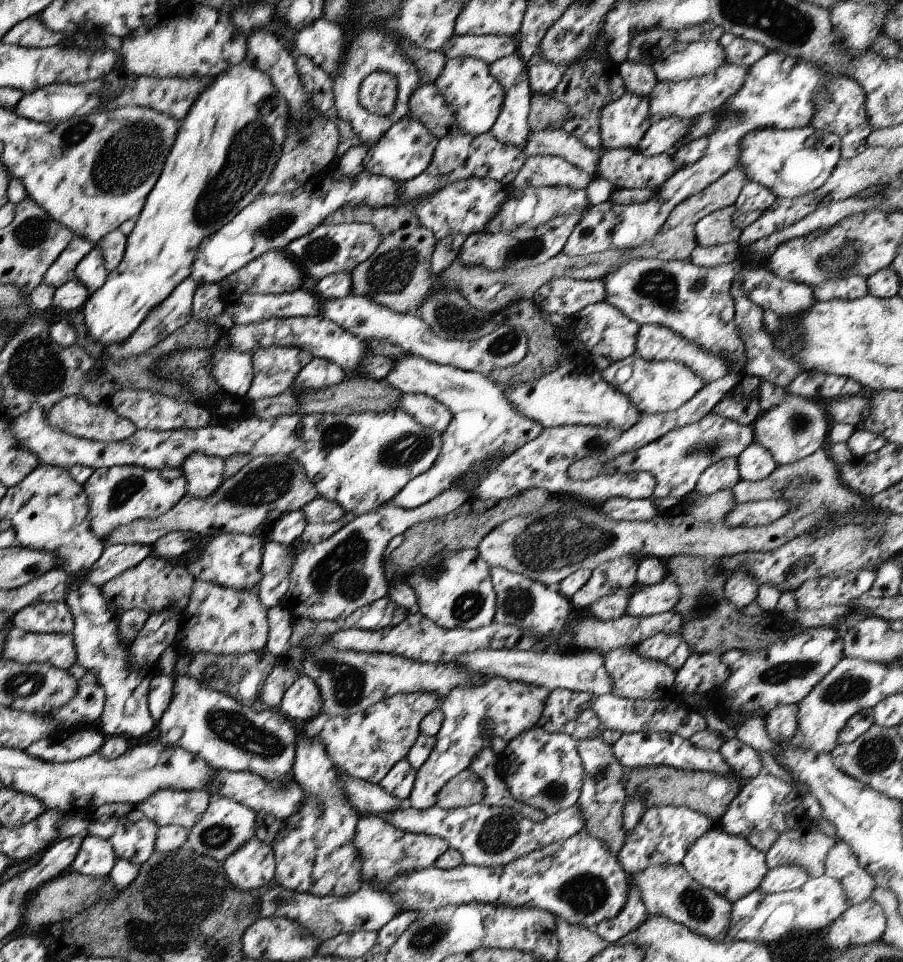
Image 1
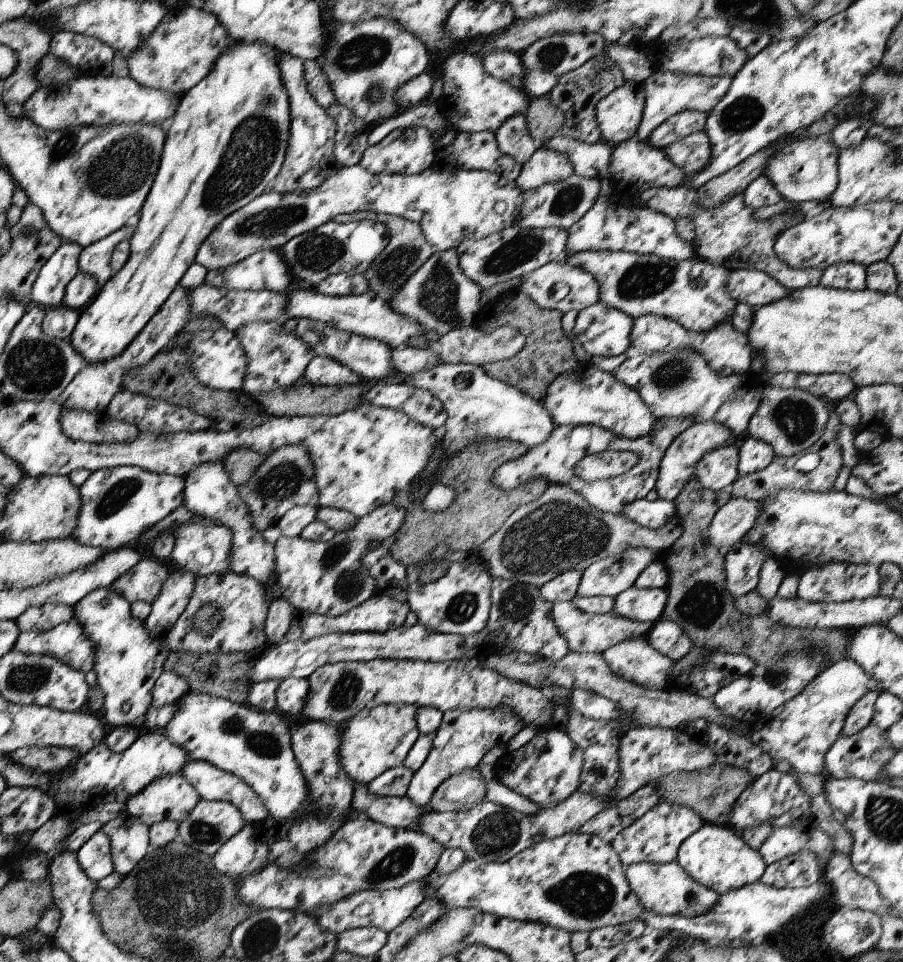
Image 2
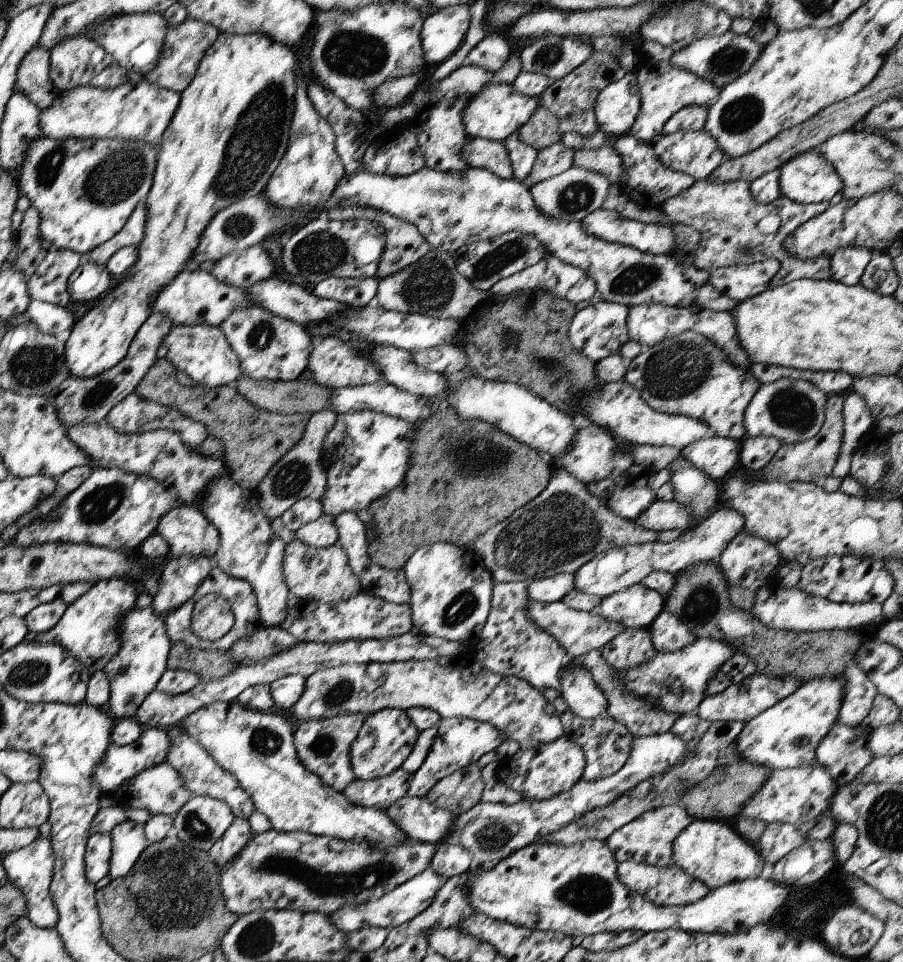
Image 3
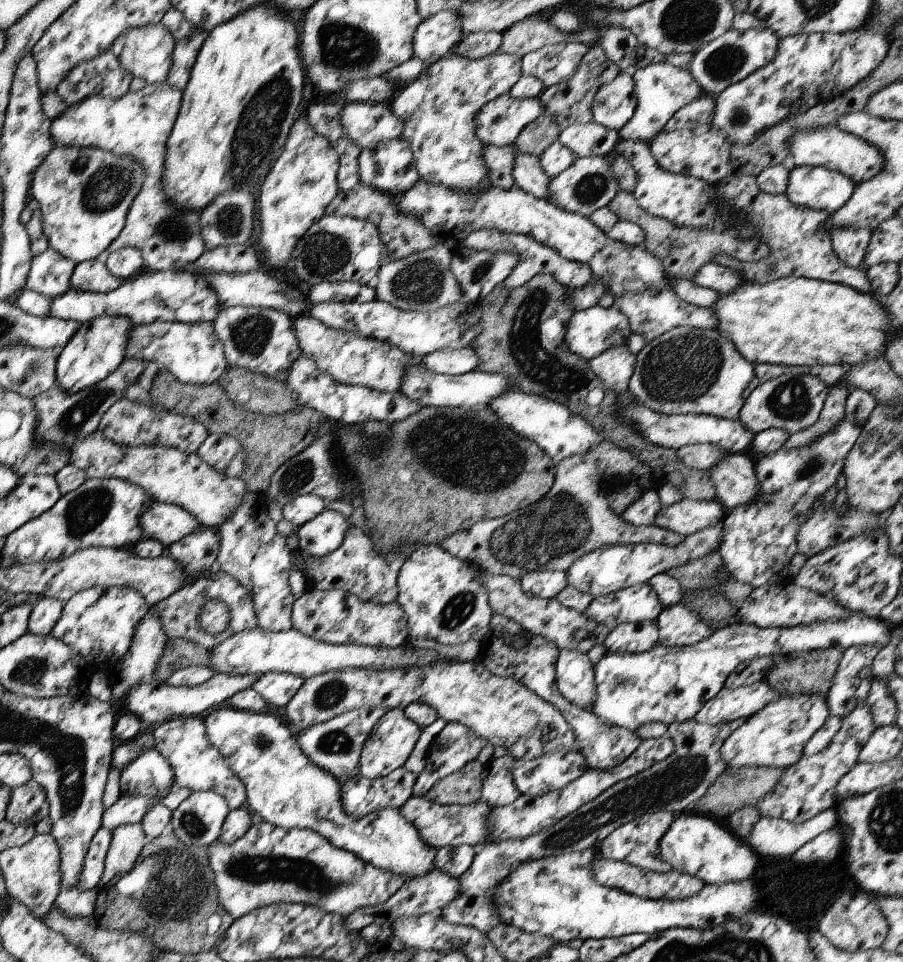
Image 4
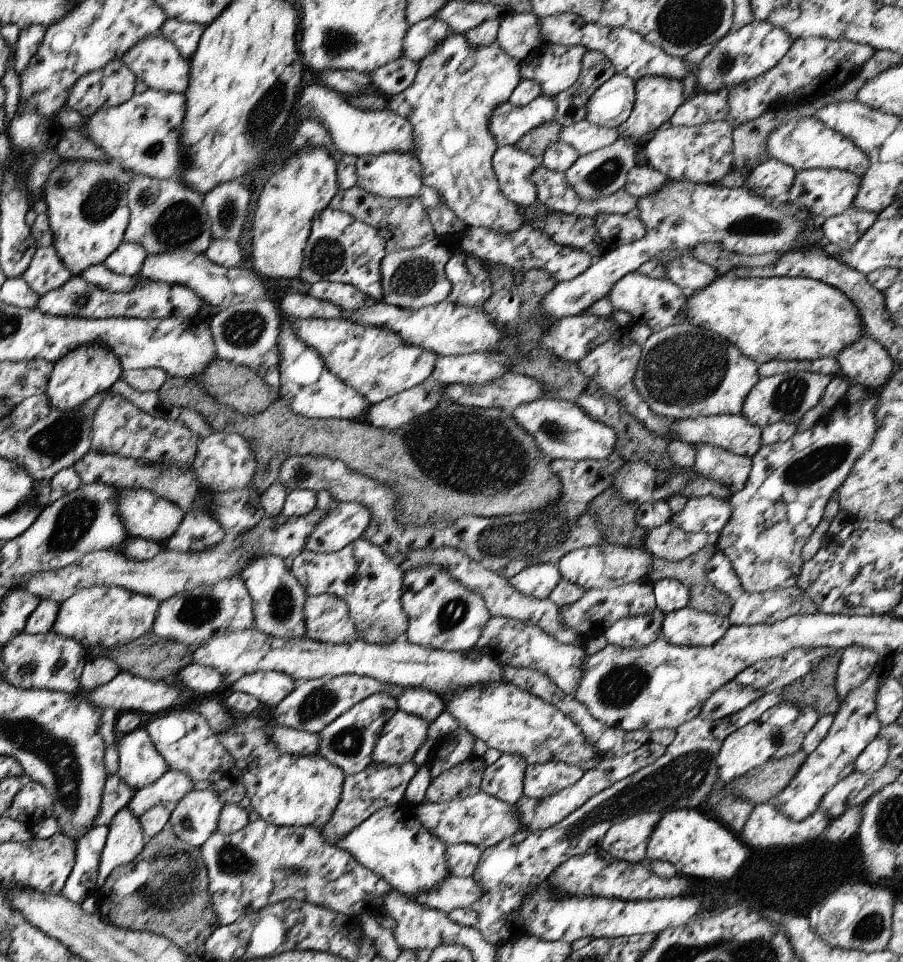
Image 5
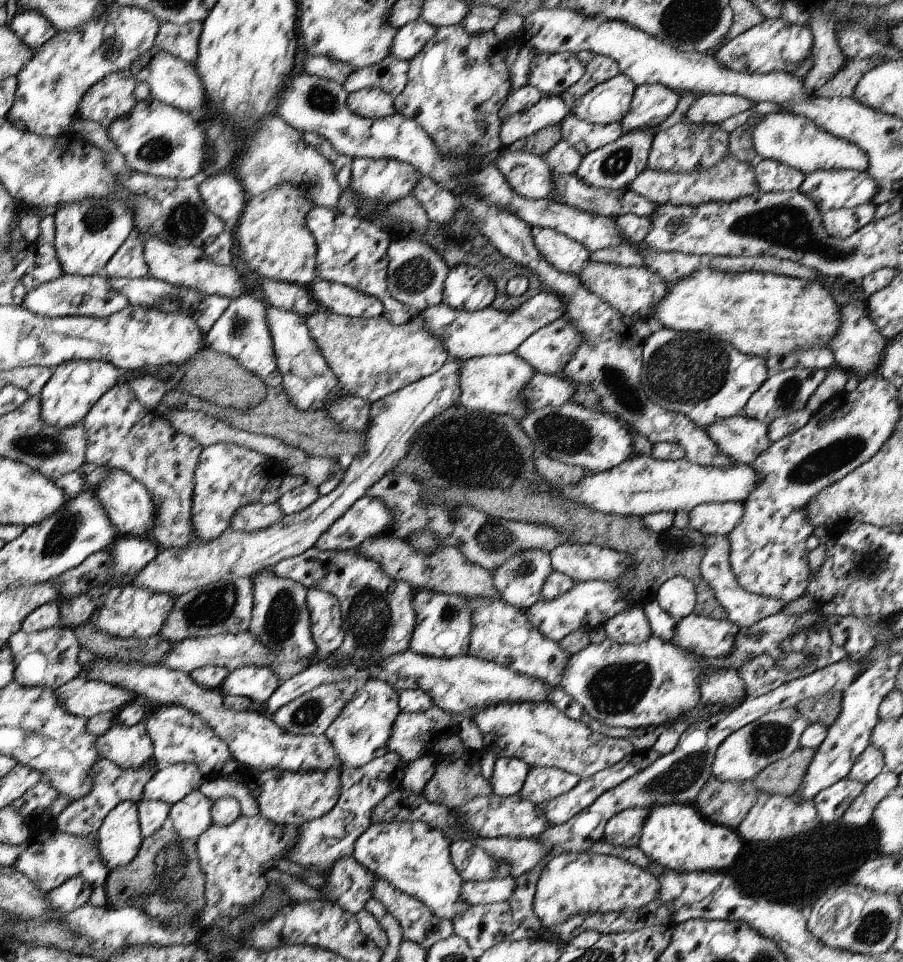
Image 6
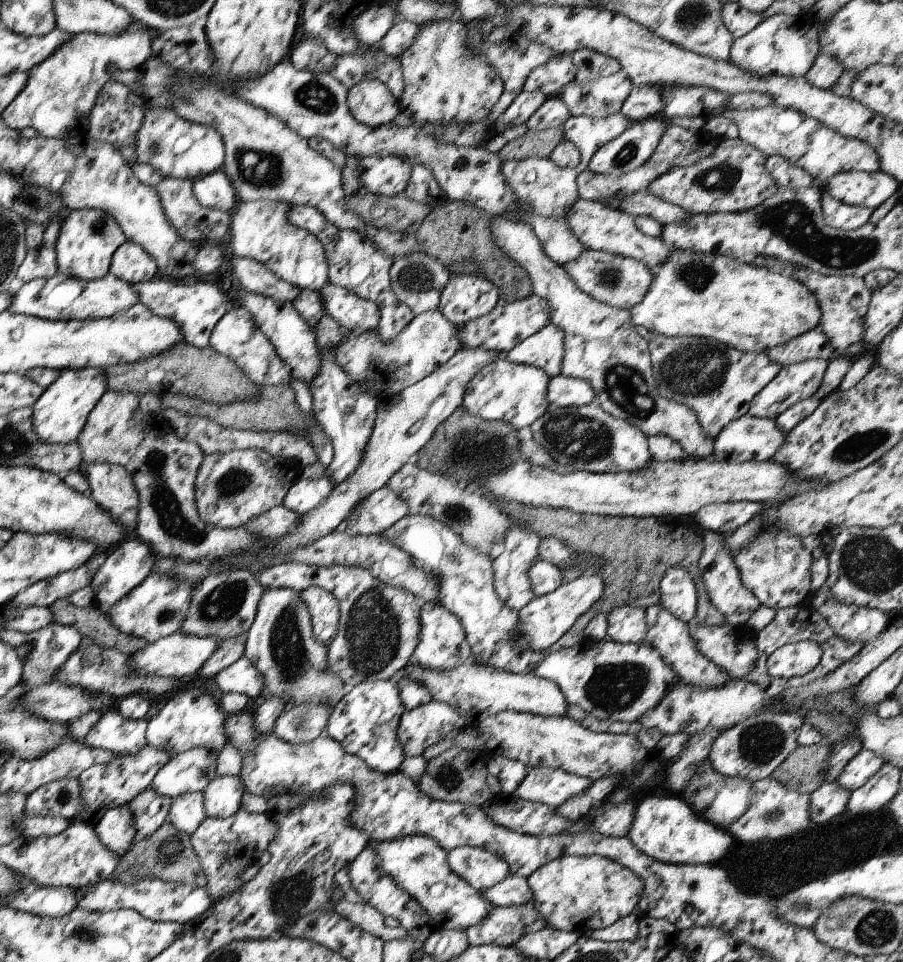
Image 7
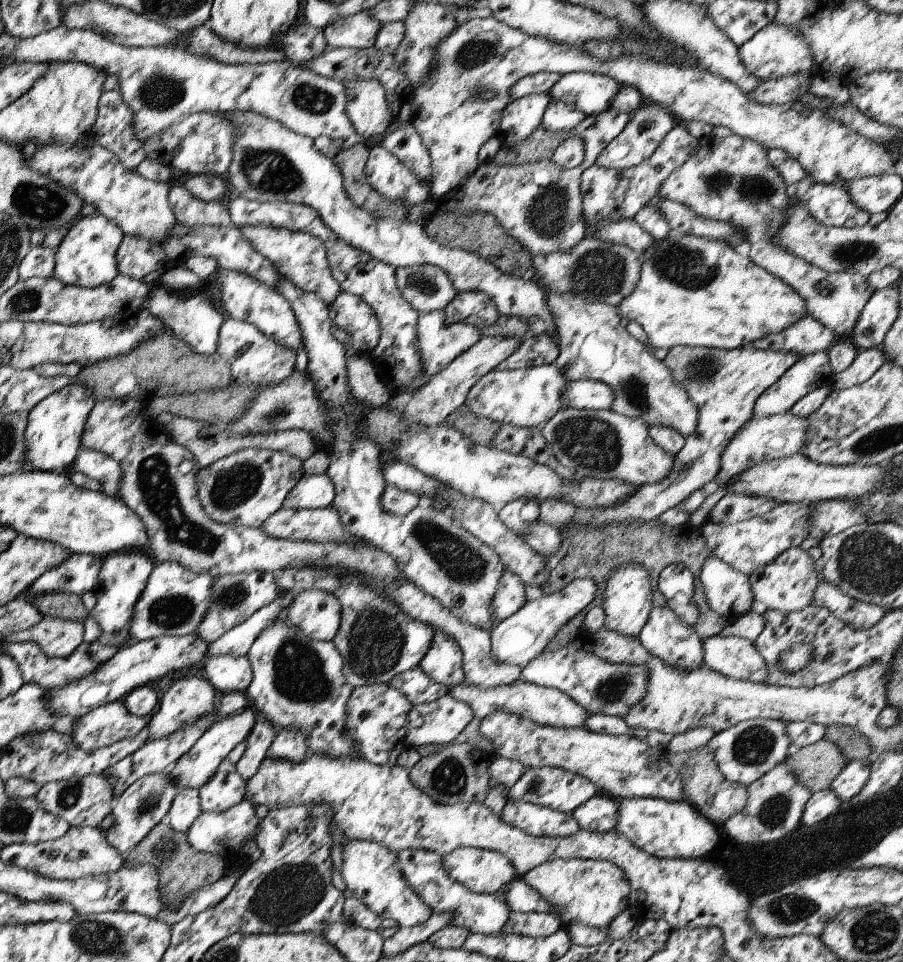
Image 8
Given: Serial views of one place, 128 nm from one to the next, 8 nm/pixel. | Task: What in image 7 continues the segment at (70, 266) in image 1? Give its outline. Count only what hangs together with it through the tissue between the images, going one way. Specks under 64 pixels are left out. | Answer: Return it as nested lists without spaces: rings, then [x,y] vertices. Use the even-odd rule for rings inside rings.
[[[43,244],[34,249],[26,249],[21,264],[17,267],[17,280],[23,284],[33,279],[46,279],[56,273],[56,254],[54,247]]]

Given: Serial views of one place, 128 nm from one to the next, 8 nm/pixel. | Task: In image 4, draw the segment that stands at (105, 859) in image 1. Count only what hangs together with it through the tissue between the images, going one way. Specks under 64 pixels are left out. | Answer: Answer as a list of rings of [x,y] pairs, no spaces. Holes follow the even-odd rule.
[[[103,827],[91,837],[84,856],[77,886],[83,890],[97,887],[104,871],[104,858],[110,843],[110,832]]]

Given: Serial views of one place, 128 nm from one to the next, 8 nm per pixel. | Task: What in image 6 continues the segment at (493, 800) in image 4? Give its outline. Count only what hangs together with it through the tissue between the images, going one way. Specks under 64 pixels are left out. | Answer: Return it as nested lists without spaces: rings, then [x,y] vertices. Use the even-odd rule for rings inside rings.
[[[497,757],[492,774],[487,778],[490,784],[490,796],[506,797],[519,792],[523,786],[528,766],[523,760],[511,757]]]

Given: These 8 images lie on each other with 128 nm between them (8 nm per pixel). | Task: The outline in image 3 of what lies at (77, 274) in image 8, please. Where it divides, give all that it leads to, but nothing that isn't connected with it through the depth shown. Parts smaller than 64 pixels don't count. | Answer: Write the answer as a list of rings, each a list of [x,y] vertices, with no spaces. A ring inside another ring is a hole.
[[[47,137],[34,138],[25,149],[24,157],[21,164],[18,166],[17,172],[15,172],[16,183],[21,195],[29,199],[30,205],[37,209],[40,223],[39,234],[43,239],[48,240],[51,243],[51,247],[54,249],[69,249],[78,252],[83,256],[86,252],[89,252],[92,248],[103,244],[106,240],[109,240],[114,234],[117,234],[121,227],[125,224],[127,218],[135,205],[139,201],[143,201],[146,198],[148,190],[151,188],[152,176],[154,166],[156,163],[157,146],[151,143],[144,143],[138,140],[121,140],[121,139],[78,139],[78,138],[64,138],[53,140]]]

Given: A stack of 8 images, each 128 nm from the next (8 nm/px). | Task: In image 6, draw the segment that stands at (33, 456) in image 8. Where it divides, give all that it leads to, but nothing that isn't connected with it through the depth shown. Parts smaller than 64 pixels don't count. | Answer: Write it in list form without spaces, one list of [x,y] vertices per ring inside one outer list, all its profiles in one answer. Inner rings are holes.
[[[68,360],[53,368],[49,380],[42,386],[40,415],[51,427],[65,428],[83,420],[89,408],[97,402],[115,383],[120,381],[118,368],[102,360]]]

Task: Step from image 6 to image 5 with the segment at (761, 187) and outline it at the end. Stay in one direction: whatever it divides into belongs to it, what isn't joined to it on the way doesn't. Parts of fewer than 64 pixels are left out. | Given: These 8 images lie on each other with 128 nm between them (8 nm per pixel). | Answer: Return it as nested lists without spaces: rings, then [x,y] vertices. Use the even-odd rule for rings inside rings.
[[[769,159],[750,172],[748,187],[755,195],[766,199],[784,199],[795,173],[791,166],[777,159]]]

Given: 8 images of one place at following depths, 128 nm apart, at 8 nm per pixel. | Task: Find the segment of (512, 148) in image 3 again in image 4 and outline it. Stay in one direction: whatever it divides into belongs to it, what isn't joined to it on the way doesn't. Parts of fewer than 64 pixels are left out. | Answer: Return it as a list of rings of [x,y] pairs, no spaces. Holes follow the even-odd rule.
[[[515,150],[511,172],[515,186],[535,198],[548,200],[547,191],[551,179],[543,174],[538,157]]]

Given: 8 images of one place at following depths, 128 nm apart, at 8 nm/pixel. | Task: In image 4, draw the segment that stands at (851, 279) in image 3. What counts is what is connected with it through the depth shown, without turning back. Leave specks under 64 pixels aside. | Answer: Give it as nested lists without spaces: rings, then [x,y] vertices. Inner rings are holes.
[[[865,227],[835,229],[829,233],[830,245],[839,262],[852,269],[865,270],[863,257],[869,244],[870,230]]]

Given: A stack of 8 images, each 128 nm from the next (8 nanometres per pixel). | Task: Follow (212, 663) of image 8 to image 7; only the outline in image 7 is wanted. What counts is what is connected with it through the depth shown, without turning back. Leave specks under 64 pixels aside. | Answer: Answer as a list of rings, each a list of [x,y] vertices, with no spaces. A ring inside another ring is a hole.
[[[243,655],[227,668],[221,669],[213,679],[223,695],[239,693],[260,700],[264,680],[257,667],[254,667]]]

